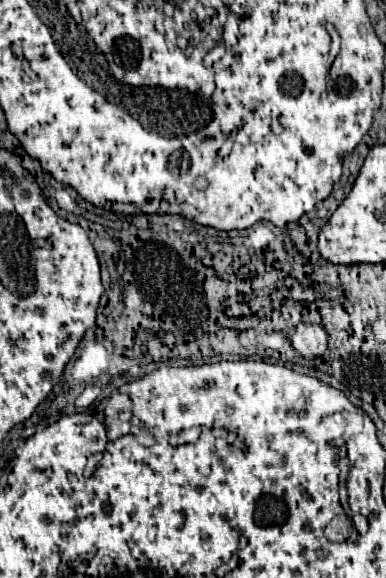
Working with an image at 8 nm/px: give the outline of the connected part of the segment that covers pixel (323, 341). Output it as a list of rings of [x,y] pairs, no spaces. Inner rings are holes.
[[[297,324],[297,328],[291,334],[293,348],[305,356],[305,358],[317,358],[327,352],[329,334],[321,324]]]

